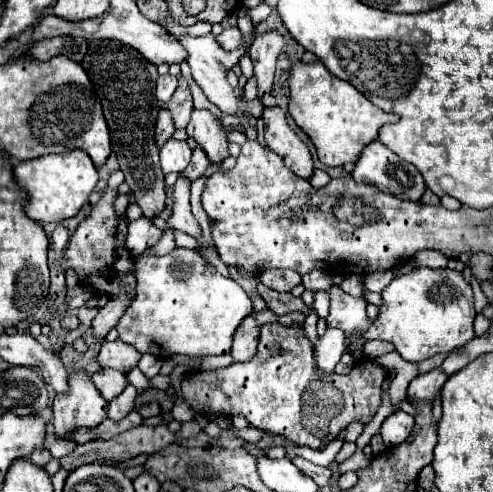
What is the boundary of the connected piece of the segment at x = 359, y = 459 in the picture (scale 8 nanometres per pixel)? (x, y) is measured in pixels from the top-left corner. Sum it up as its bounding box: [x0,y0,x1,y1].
[340,450,372,474]

